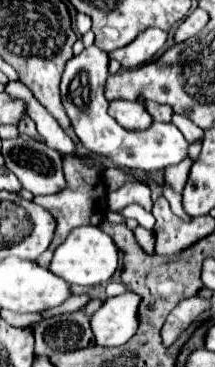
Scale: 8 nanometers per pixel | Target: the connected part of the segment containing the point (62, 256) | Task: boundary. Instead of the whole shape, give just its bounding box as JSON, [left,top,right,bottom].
[50,226,118,286]

